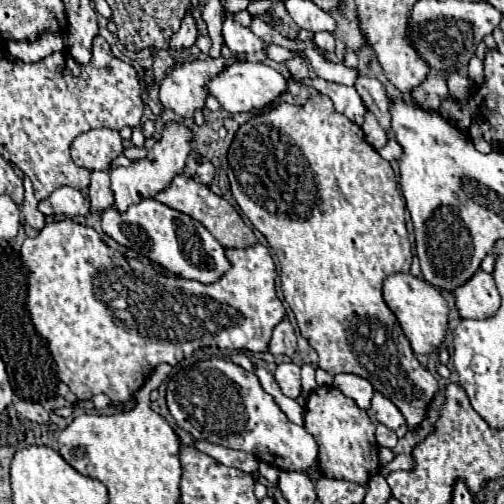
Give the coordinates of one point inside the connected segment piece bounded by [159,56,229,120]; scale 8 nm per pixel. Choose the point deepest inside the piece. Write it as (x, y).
(183, 91)

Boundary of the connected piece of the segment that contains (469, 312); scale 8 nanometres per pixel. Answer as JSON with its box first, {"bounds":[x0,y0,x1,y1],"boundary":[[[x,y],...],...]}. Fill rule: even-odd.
{"bounds":[453,270,501,318],"boundary":[[[477,270],[469,282],[453,290],[453,296],[461,318],[489,318],[497,312],[501,302],[493,276],[483,270]]]}

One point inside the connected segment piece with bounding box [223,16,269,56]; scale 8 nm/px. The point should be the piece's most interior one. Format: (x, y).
(241, 40)

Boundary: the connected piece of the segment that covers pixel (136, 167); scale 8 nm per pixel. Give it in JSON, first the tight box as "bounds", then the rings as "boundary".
{"bounds":[111,122,193,212],"boundary":[[[173,122],[173,124],[165,126],[161,140],[145,140],[145,148],[149,150],[147,158],[133,162],[129,168],[111,170],[111,190],[115,194],[115,206],[123,212],[123,210],[127,210],[129,204],[137,204],[137,202],[141,202],[145,198],[153,198],[157,192],[161,192],[173,180],[173,176],[177,176],[183,170],[185,160],[191,152],[191,146],[189,146],[191,138],[193,138],[193,134],[185,126]]]}

